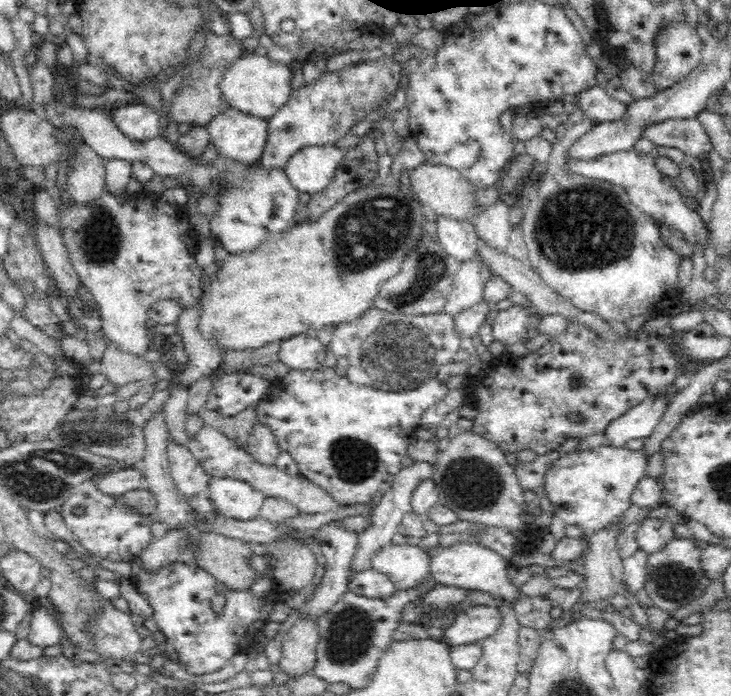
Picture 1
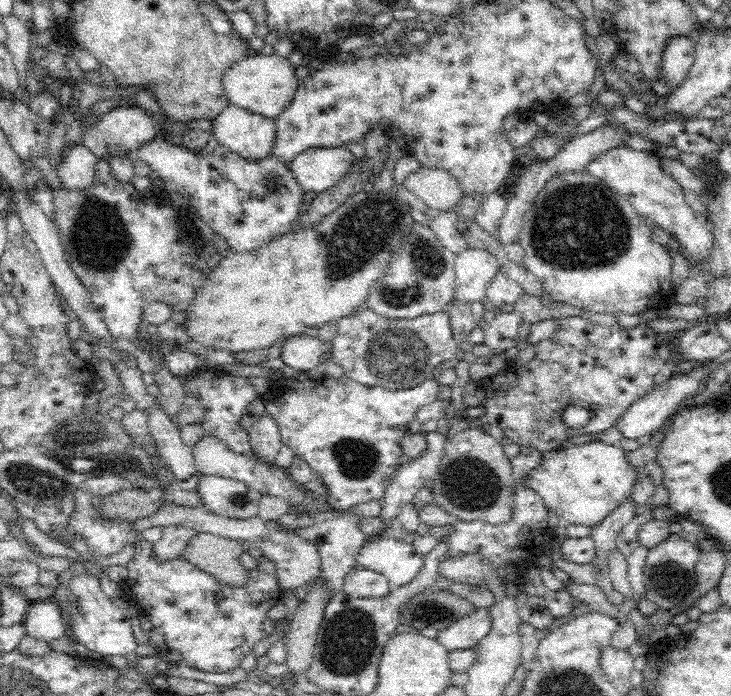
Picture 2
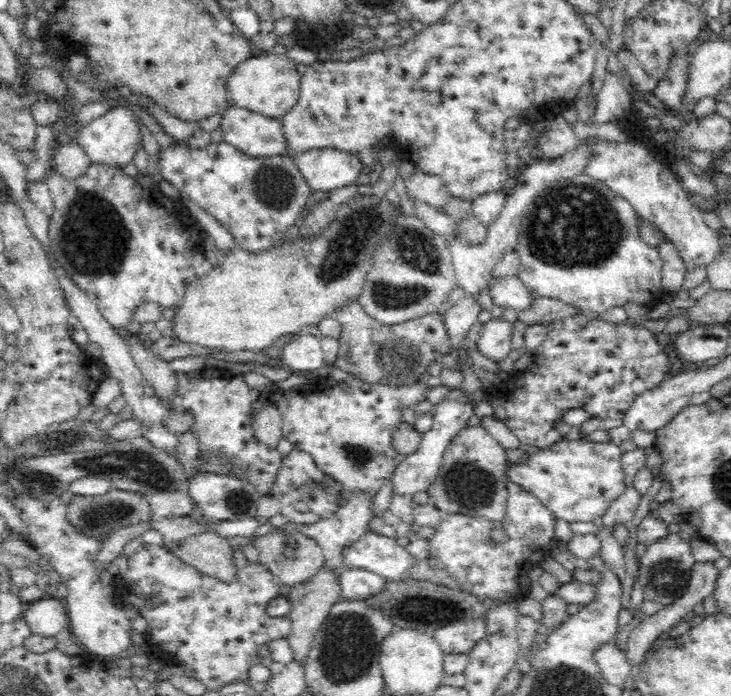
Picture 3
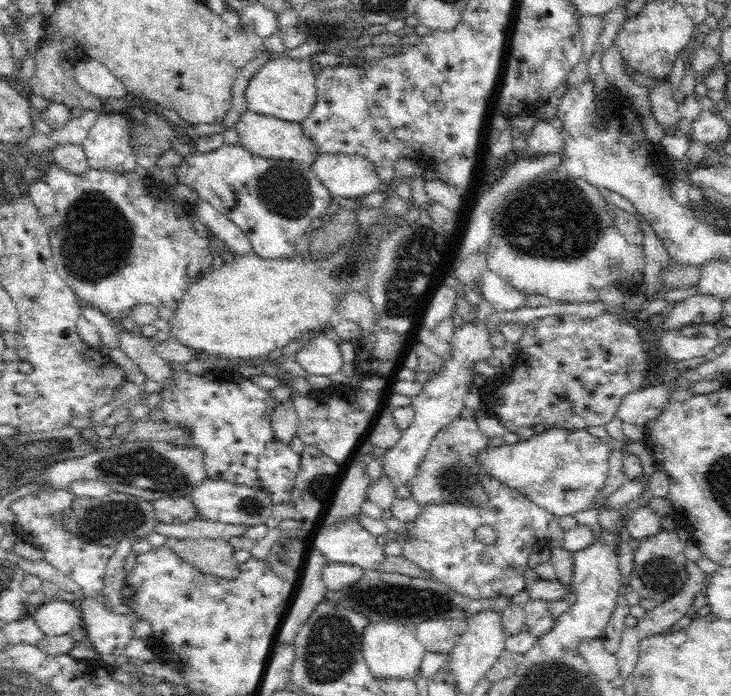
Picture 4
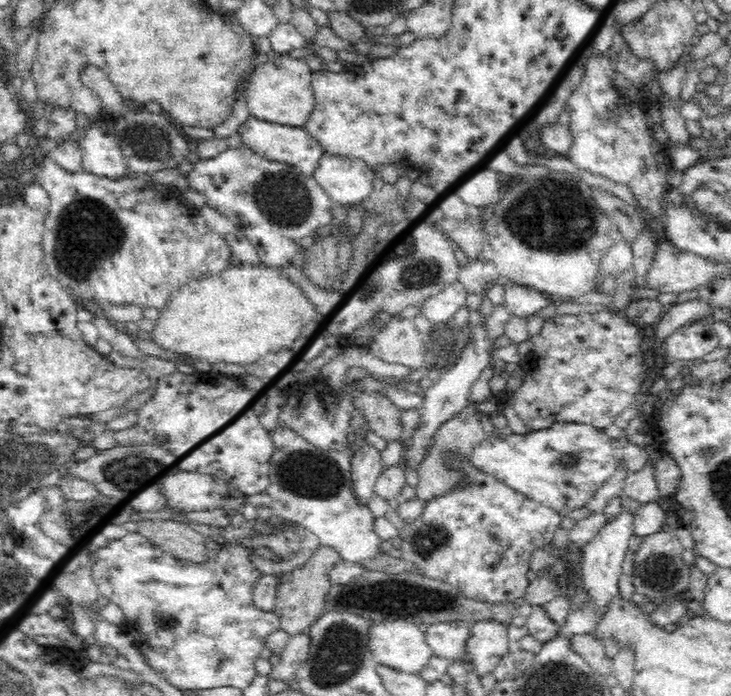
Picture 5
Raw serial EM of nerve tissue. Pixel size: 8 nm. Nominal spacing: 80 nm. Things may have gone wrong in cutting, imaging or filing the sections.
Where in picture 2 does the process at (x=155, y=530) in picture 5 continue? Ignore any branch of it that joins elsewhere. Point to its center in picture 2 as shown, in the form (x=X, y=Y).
(x=220, y=558)

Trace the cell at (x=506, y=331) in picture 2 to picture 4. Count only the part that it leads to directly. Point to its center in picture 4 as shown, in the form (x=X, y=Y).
(x=441, y=402)

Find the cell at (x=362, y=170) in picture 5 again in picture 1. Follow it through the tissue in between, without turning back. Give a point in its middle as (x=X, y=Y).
(x=311, y=170)

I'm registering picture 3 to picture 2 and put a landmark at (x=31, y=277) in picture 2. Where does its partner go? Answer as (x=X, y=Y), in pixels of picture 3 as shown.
(x=31, y=277)

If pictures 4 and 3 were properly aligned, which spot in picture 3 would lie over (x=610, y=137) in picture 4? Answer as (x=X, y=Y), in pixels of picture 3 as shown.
(x=623, y=141)

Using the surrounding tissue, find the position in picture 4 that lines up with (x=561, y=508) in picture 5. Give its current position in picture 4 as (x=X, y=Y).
(x=555, y=509)

